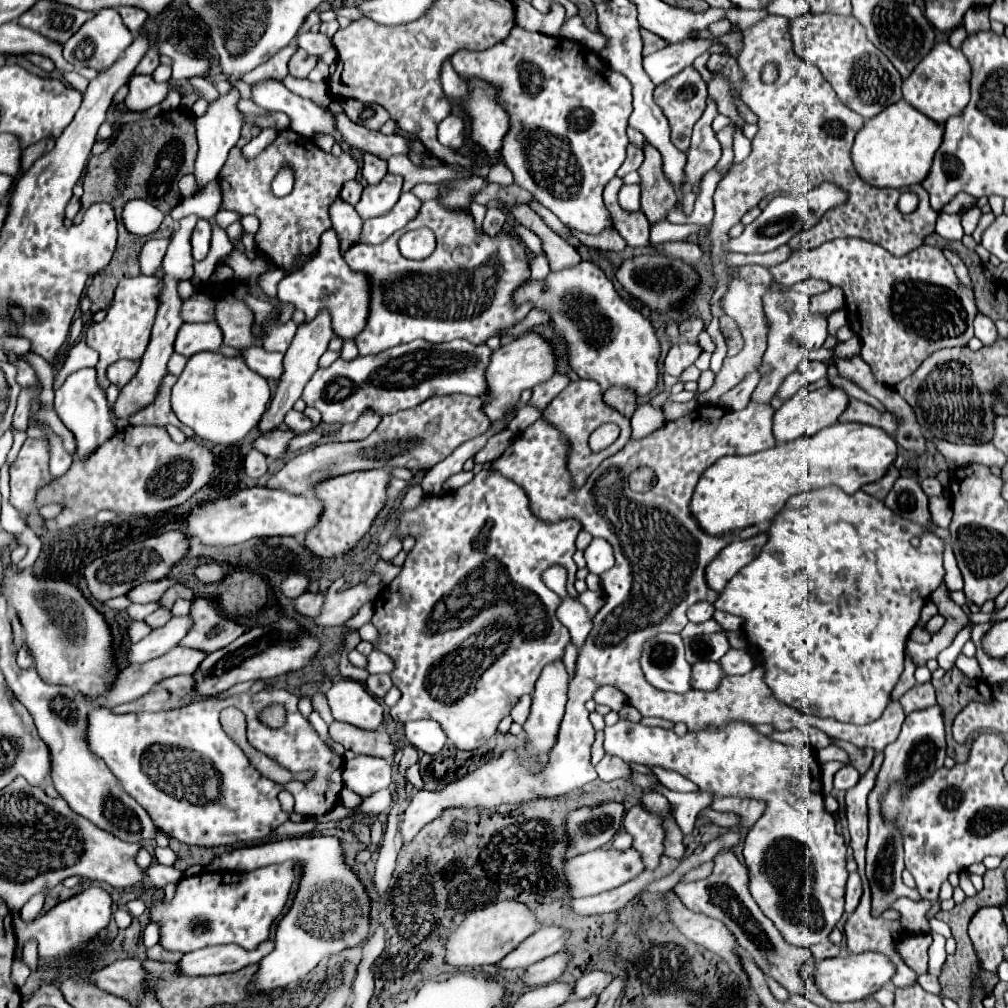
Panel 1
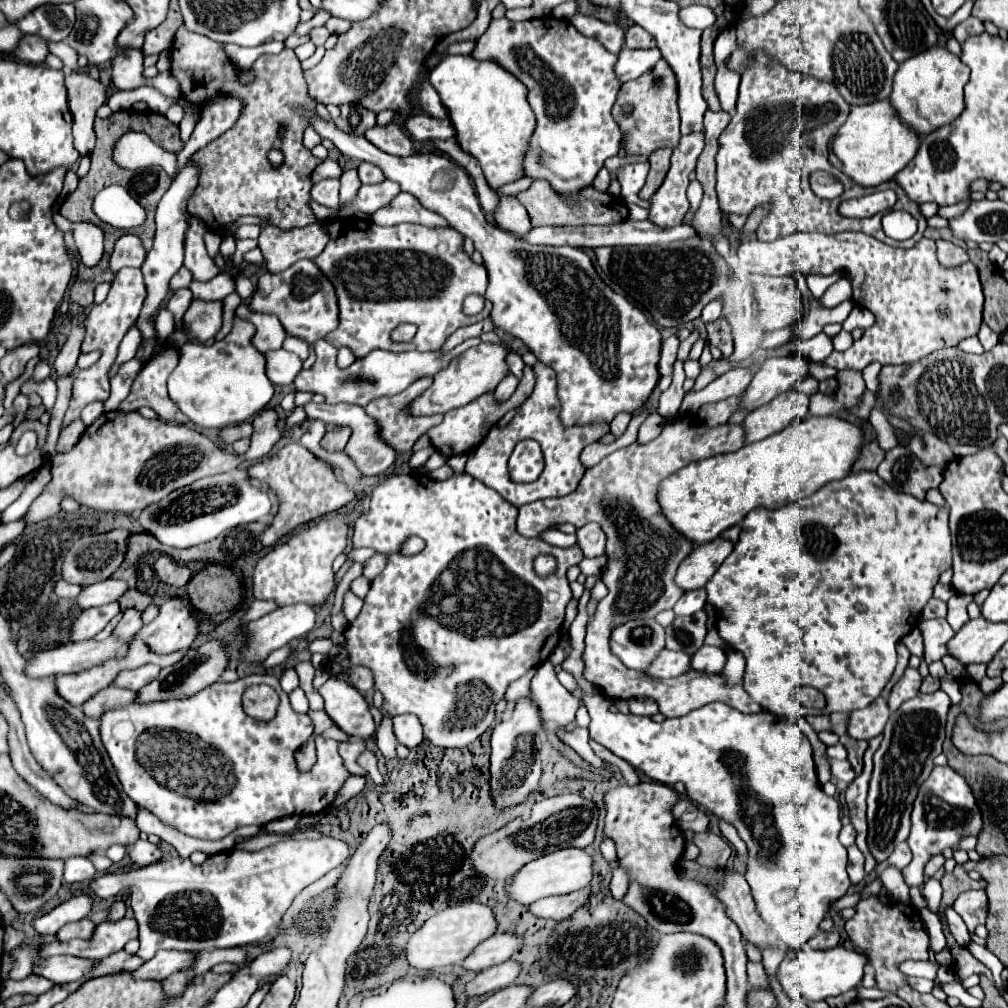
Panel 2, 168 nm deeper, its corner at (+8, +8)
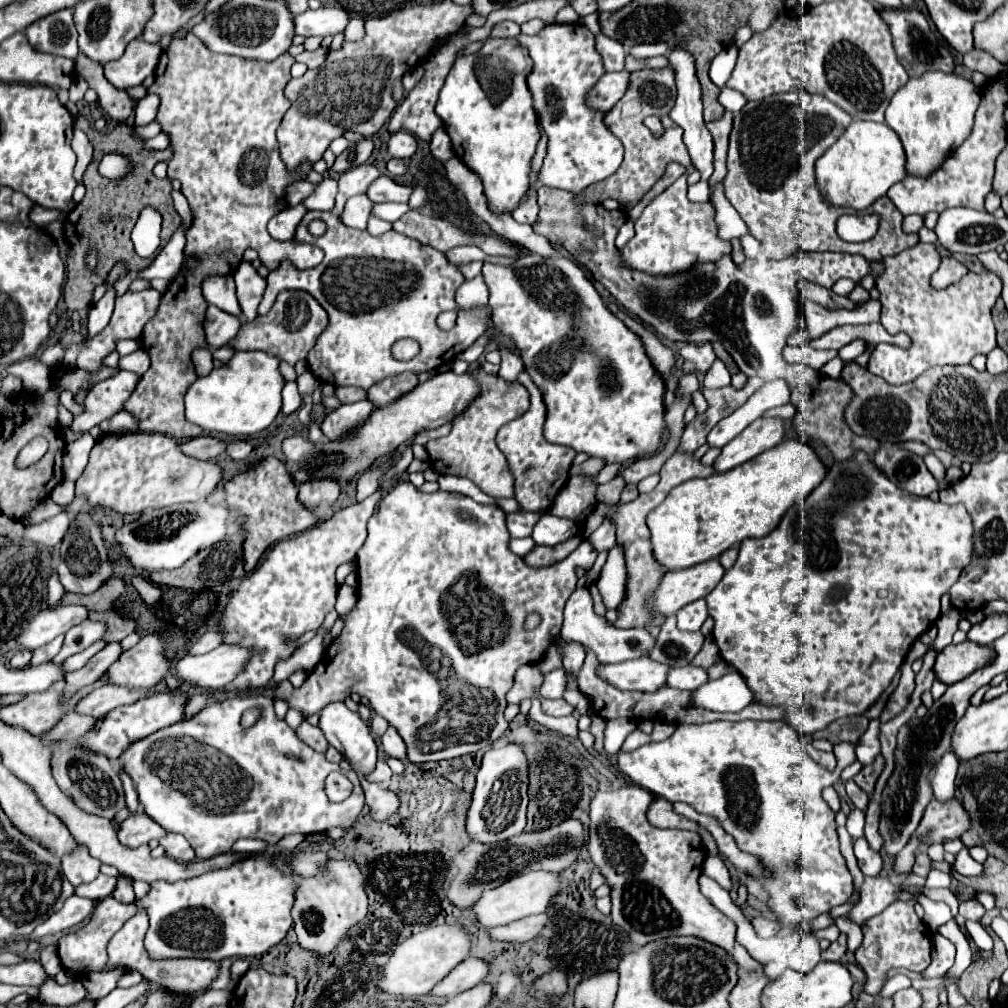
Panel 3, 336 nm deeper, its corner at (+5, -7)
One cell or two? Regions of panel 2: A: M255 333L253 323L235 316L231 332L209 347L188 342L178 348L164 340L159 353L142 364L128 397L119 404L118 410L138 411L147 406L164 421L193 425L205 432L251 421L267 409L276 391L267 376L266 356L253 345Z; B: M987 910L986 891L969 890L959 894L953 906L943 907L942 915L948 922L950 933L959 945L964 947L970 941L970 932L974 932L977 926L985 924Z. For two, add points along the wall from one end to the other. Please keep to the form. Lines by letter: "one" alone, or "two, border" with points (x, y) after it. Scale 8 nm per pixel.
A: two, border (180, 348), (178, 363), (167, 378), (167, 392), (171, 400), (189, 419), (191, 424)
B: two, border (953, 906), (962, 919), (970, 931)

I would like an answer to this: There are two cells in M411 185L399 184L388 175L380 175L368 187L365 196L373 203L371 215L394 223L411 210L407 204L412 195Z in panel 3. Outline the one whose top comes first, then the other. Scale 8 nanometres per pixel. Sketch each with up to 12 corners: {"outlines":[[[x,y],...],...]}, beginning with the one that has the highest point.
{"outlines":[[[380,175],[365,196],[372,203],[408,203],[413,189]],[[373,203],[371,215],[394,223],[411,210],[407,203]]]}

